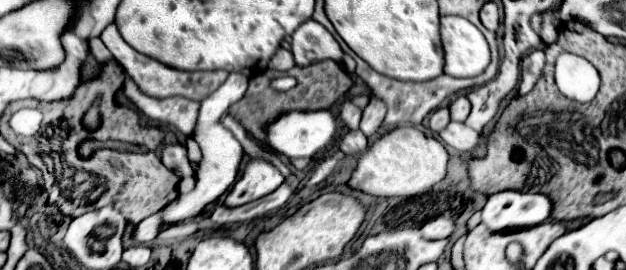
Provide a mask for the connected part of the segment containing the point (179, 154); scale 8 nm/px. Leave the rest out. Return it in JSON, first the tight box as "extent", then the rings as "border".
{"extent":[162,144,195,194],"border":[[[170,144],[162,150],[162,162],[172,168],[182,180],[178,184],[178,190],[180,194],[192,190],[194,186],[195,171],[190,162],[188,162],[188,156],[186,156],[186,146],[182,144]]]}

